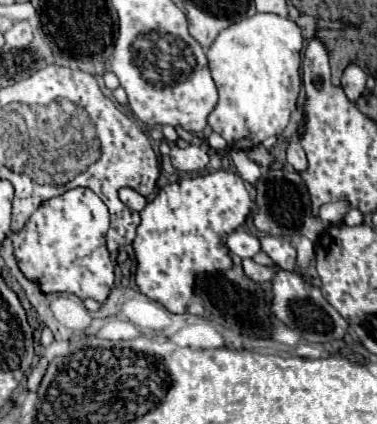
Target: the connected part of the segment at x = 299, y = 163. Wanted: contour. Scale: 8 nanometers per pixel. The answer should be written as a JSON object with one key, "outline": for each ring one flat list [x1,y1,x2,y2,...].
{"outline":[[294,139,290,145,288,145,288,151,286,151,286,155,288,155,288,163,298,171,298,173,302,173,302,171,306,171,308,169,308,161,306,161,306,153,304,153,304,149,300,147,300,143]]}

